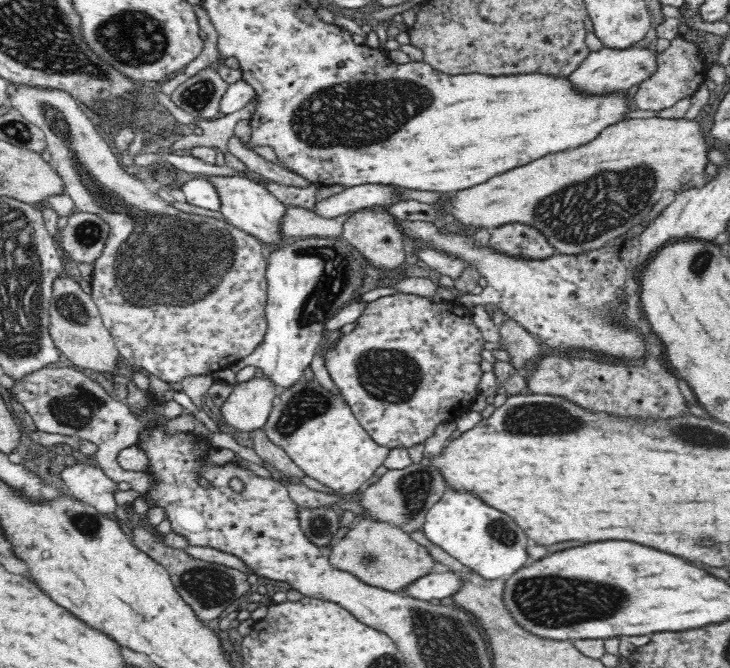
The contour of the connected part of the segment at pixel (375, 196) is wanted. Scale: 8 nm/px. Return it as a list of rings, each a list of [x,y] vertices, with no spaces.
[[[363,184],[344,187],[337,194],[325,199],[317,199],[312,211],[322,218],[333,219],[368,206],[394,204],[398,202],[398,194],[394,192],[396,188],[391,185]]]

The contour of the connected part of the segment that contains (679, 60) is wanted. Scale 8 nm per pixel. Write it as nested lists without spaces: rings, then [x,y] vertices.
[[[678,36],[671,41],[668,48],[658,53],[656,72],[640,83],[638,92],[633,97],[633,102],[640,110],[659,111],[670,108],[678,100],[687,96],[692,97],[700,85],[705,82],[708,71],[708,61],[698,46]]]

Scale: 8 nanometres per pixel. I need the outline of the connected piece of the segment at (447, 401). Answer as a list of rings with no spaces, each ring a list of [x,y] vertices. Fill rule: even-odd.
[[[395,292],[394,294],[382,296],[374,300],[374,302],[366,304],[364,310],[362,310],[362,314],[358,316],[355,323],[356,325],[353,330],[340,335],[339,339],[323,356],[325,368],[337,386],[341,397],[349,404],[349,408],[352,409],[354,416],[358,419],[358,423],[360,423],[378,445],[391,449],[394,446],[407,448],[414,446],[414,444],[420,444],[420,442],[424,442],[426,438],[434,434],[434,430],[438,425],[448,422],[451,419],[456,420],[458,416],[462,415],[467,409],[470,409],[472,398],[480,393],[478,382],[484,376],[481,370],[481,362],[483,361],[482,351],[485,350],[484,343],[486,341],[482,337],[482,331],[480,331],[472,320],[469,303],[458,301],[437,302],[434,301],[434,298],[430,297]]]

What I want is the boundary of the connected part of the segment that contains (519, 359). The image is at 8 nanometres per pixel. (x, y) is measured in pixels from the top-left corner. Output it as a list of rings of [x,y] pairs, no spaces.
[[[505,320],[499,332],[500,348],[511,354],[512,363],[518,370],[544,355],[539,342],[517,320]]]

